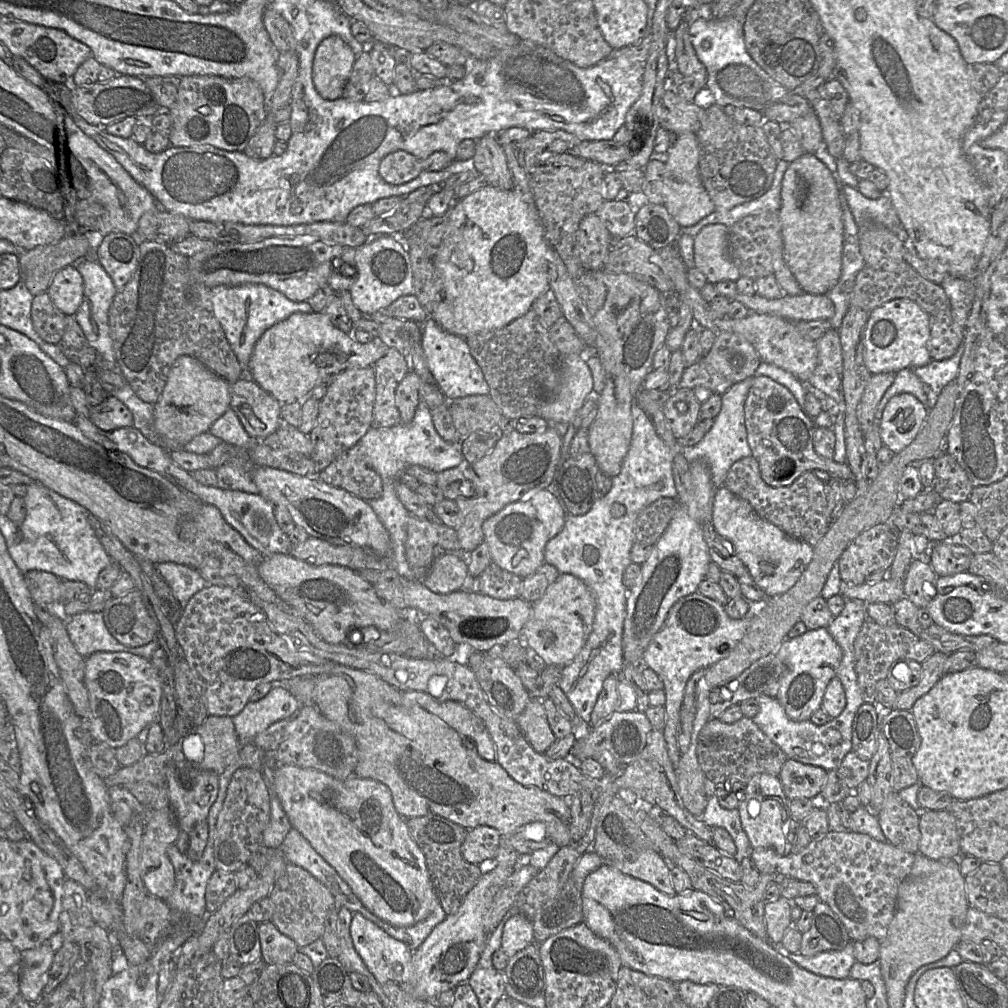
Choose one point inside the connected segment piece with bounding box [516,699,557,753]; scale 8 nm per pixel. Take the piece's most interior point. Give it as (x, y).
(533, 723)

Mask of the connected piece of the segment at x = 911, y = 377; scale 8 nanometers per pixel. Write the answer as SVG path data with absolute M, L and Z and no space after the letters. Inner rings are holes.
M904 368L895 374L895 380L885 391L875 412L875 424L883 415L883 411L889 400L895 395L901 393L910 393L920 400L928 408L928 398L924 390L924 385L918 376L914 373L915 368Z

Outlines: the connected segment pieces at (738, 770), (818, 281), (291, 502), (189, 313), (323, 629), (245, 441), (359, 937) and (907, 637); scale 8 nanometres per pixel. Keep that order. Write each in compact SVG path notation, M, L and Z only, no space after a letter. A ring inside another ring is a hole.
M746 716L730 724L723 722L720 718L710 718L699 733L696 753L705 777L715 785L724 782L747 784L757 774L779 776L788 759L752 718Z
M813 153L789 163L781 187L779 218L784 260L804 292L825 294L841 276L843 219L839 180Z
M268 466L254 467L251 475L259 494L274 506L285 507L294 523L302 527L309 536L333 545L369 548L377 555L390 559L389 534L366 500L323 482L317 475L300 476Z
M144 241L139 245L139 248L140 256L134 275L127 283L127 285L123 288L123 290L116 294L109 309L109 326L111 330L111 336L114 344L118 368L122 375L126 378L127 383L131 386L133 391L143 401L152 404L157 403L166 386L171 367L176 359L181 355L189 355L195 357L215 374L226 380L229 384L243 377L244 369L242 368L234 351L232 350L221 324L214 315L210 288L192 277L188 267L188 257L175 252L170 244L163 242Z
M277 553L264 557L258 571L277 596L329 643L343 643L348 628L352 626L375 626L380 630L390 630L401 620L400 609L383 602L373 585L348 567L335 564L315 566L295 558L291 553Z
M228 408L226 410L226 412L219 417L210 427L209 432L218 437L219 439L221 439L223 442L240 447L240 448L250 448L251 446L253 446L256 442L262 442L262 441L258 441L255 438L252 438L247 431L244 429L243 425L241 424L241 421L239 420L237 414L235 413L235 411L232 408Z
M359 912L352 915L350 935L356 952L378 982L393 981L400 986L414 985L413 951L404 942L392 938Z
M867 617L854 641L854 668L864 703L876 702L876 684L887 679L891 665L900 659L923 663L935 648L909 629L898 625L882 626Z

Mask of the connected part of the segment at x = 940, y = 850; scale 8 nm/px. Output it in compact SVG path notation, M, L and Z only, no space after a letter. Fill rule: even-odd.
M946 809L921 810L919 815L919 852L933 860L959 859L960 840L955 817Z

